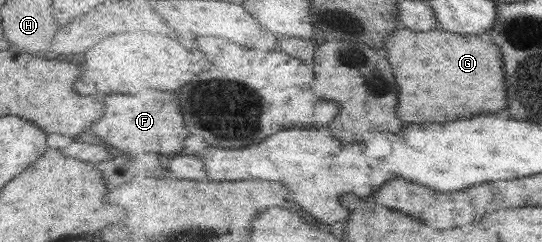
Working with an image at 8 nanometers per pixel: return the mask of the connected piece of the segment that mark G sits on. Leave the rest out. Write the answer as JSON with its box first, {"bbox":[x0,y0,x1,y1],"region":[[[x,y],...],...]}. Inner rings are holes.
{"bbox":[387,28,509,124],"region":[[[399,28],[389,38],[387,50],[401,88],[397,110],[405,122],[433,122],[437,116],[443,124],[475,114],[495,114],[509,104],[501,50],[485,36],[461,36],[441,28],[430,32]],[[441,72],[447,76],[441,76]]]}

